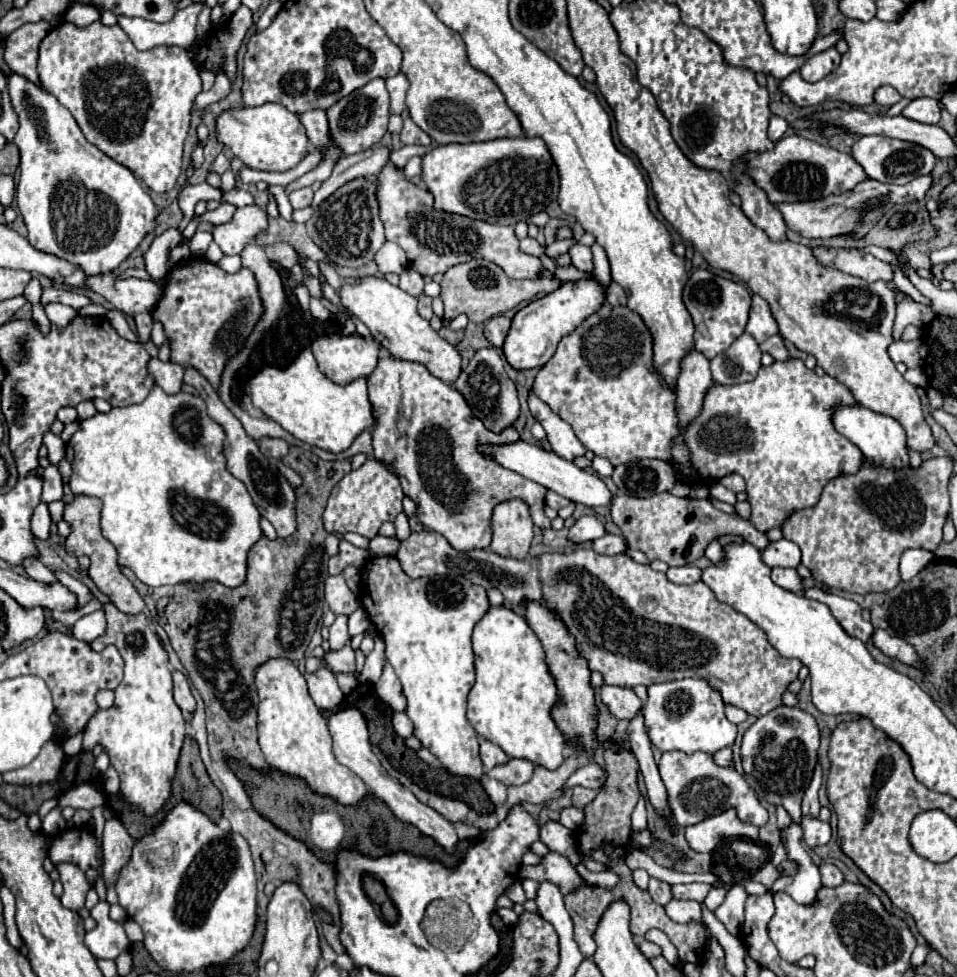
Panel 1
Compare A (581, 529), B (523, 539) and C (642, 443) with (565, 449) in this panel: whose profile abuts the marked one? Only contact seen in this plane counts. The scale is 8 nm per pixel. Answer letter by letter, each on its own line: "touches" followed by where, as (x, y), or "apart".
A: apart
B: apart
C: touches (560, 417)

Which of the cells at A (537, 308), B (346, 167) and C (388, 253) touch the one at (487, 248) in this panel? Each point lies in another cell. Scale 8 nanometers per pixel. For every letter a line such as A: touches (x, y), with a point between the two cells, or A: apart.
A: apart
B: touches (381, 169)
C: touches (401, 248)

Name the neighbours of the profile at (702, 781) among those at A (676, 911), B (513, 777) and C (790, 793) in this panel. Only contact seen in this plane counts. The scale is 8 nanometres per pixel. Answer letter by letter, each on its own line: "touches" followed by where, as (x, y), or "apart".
A: apart
B: apart
C: touches (751, 787)

